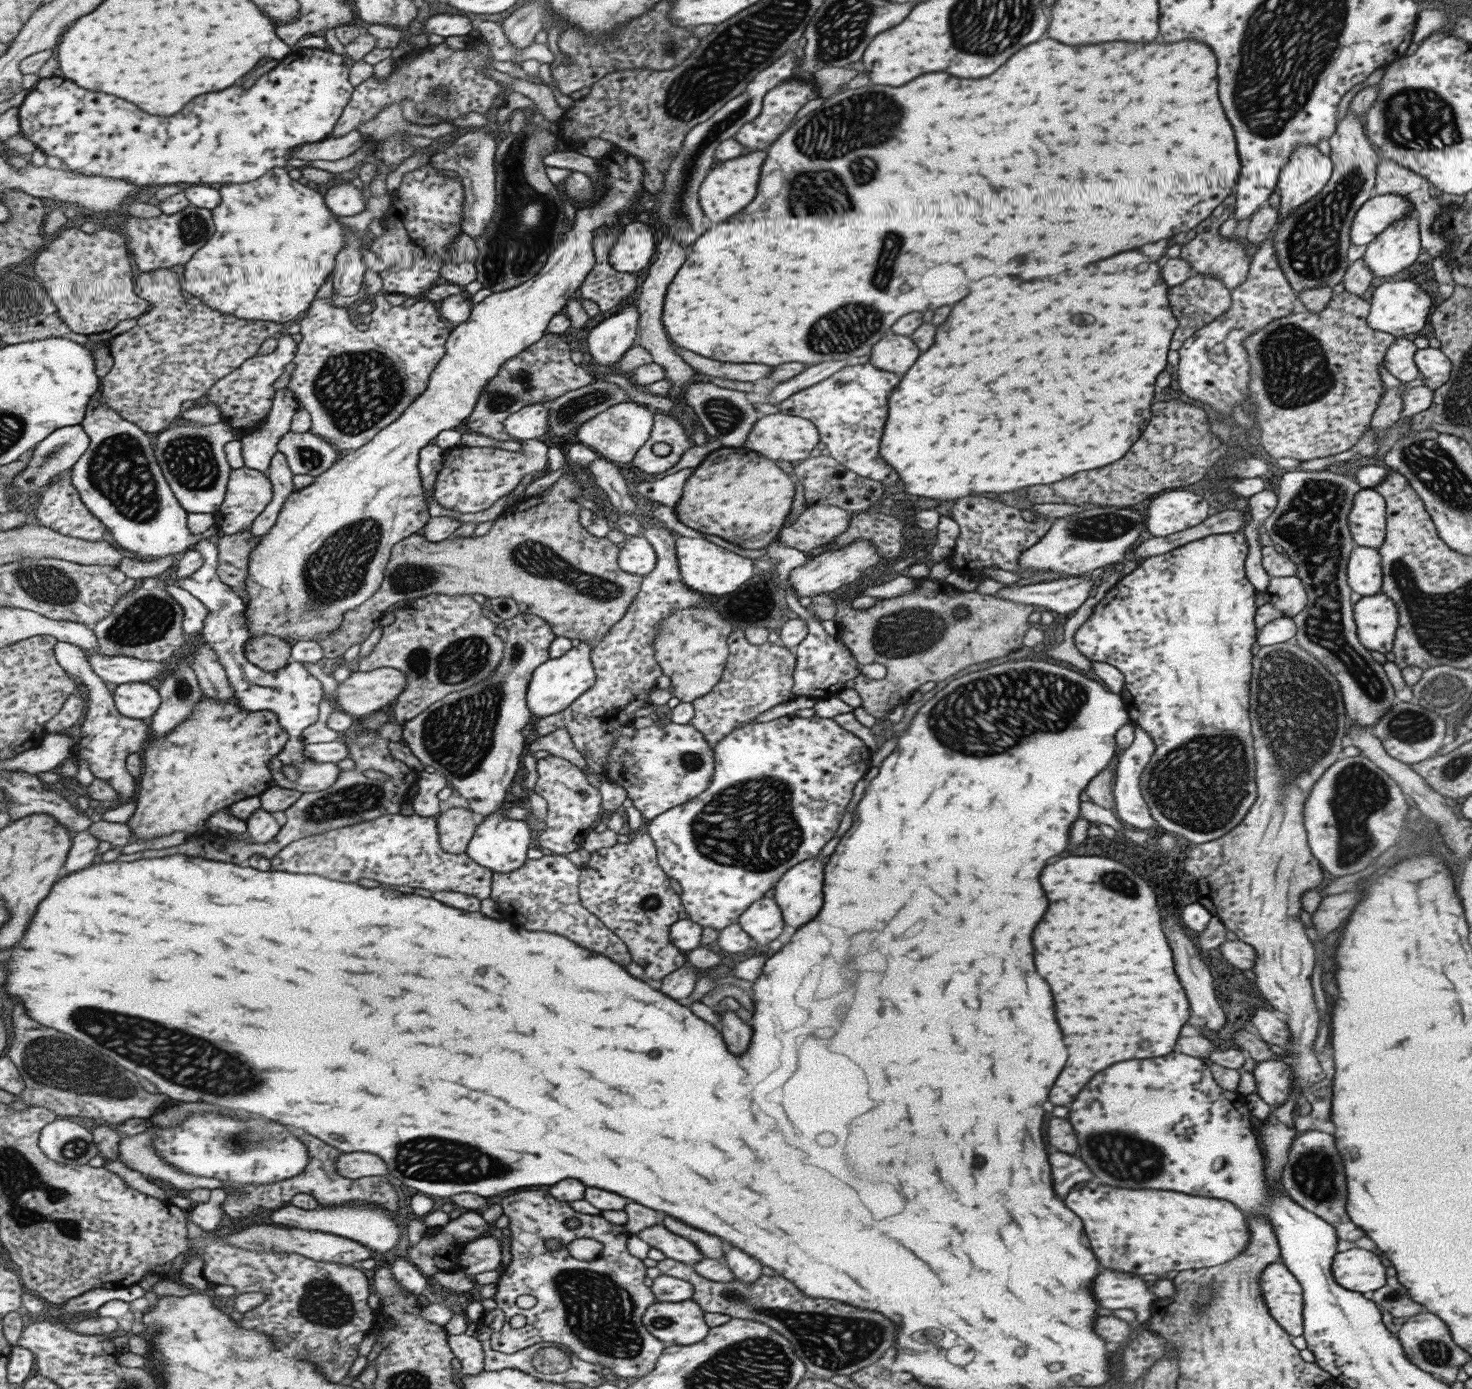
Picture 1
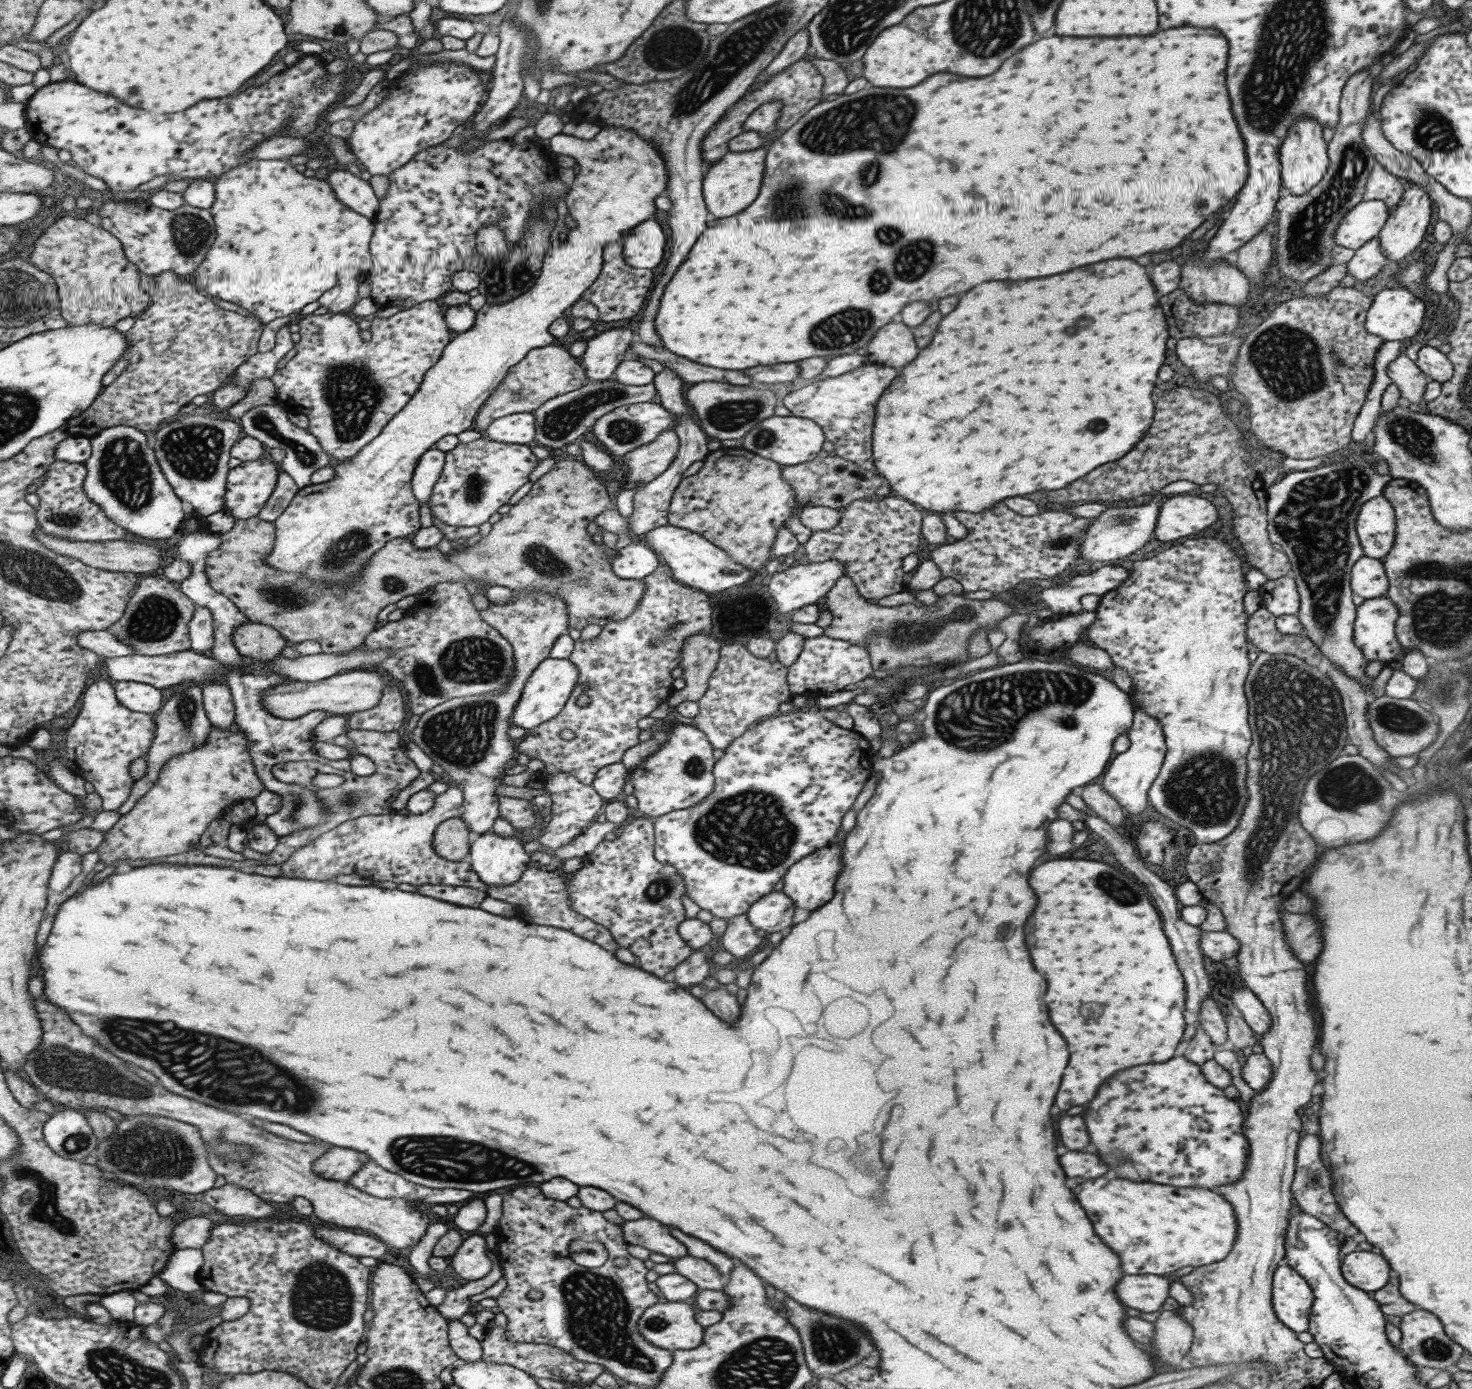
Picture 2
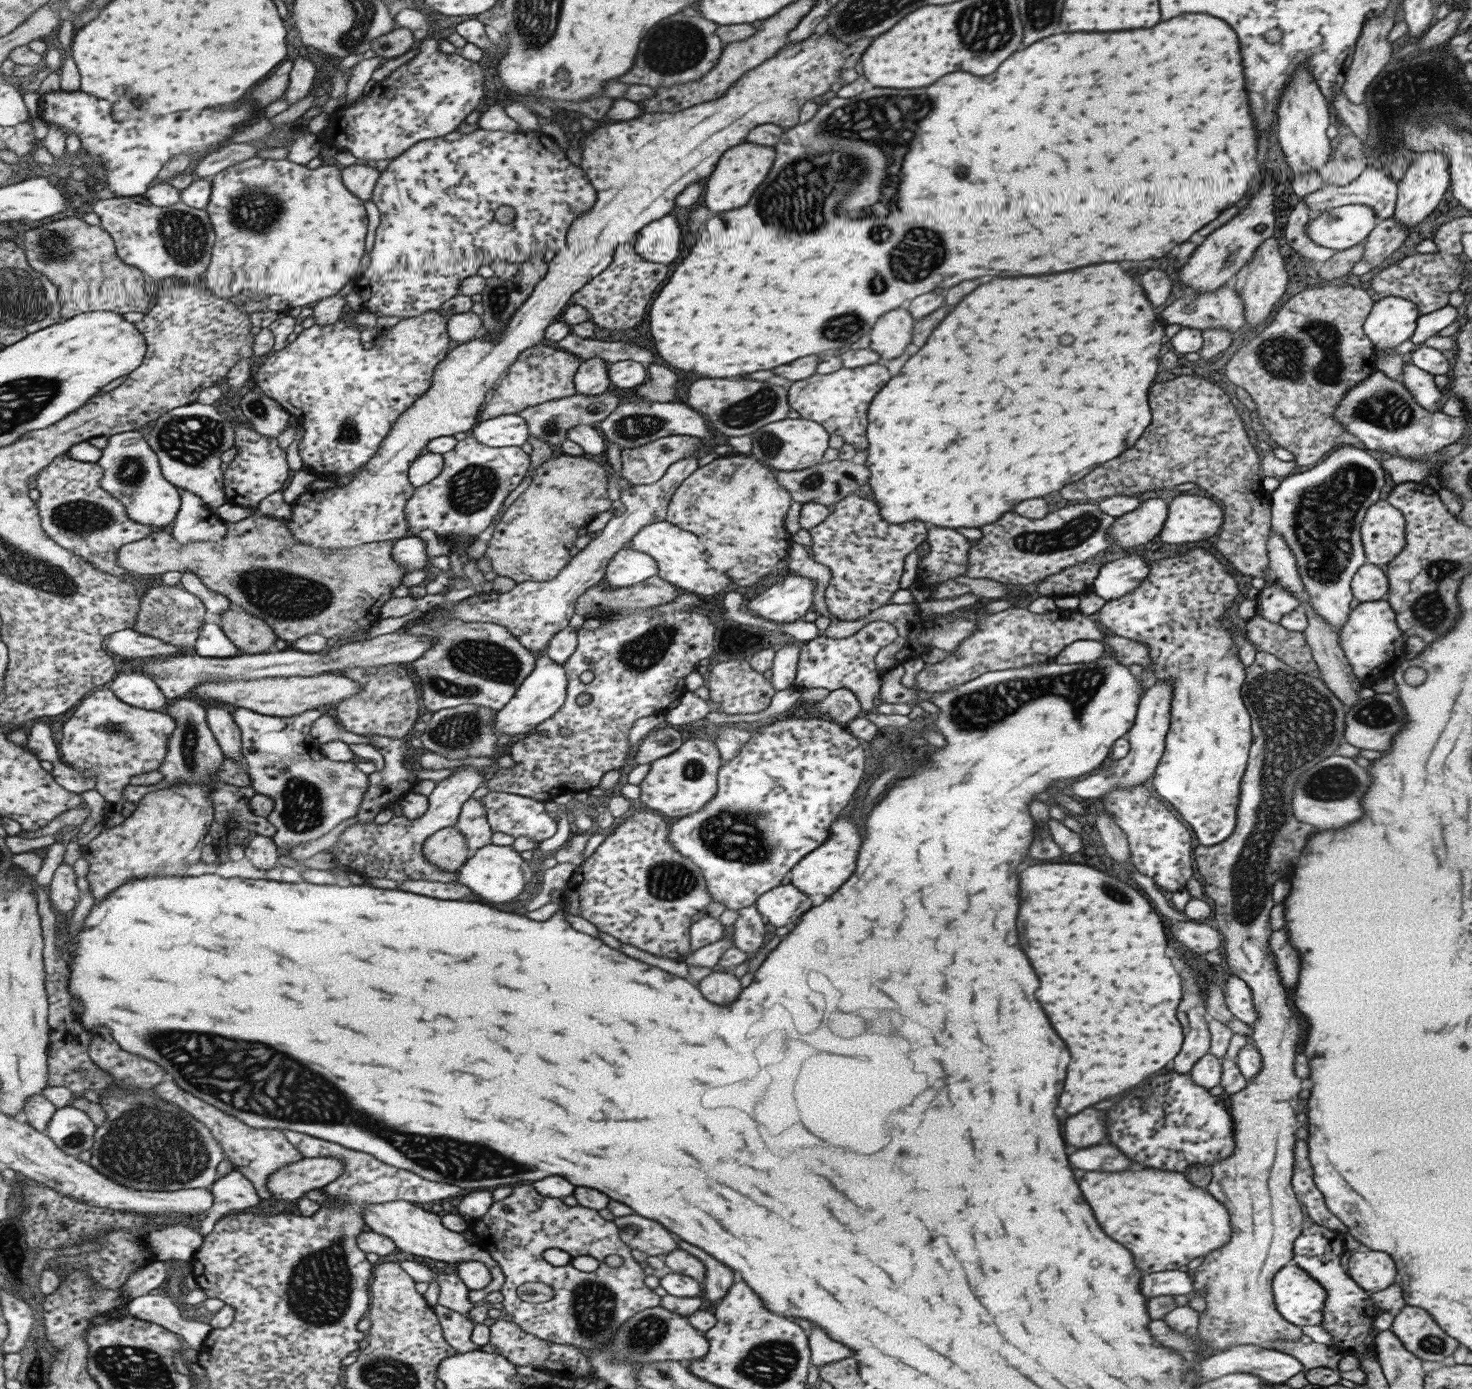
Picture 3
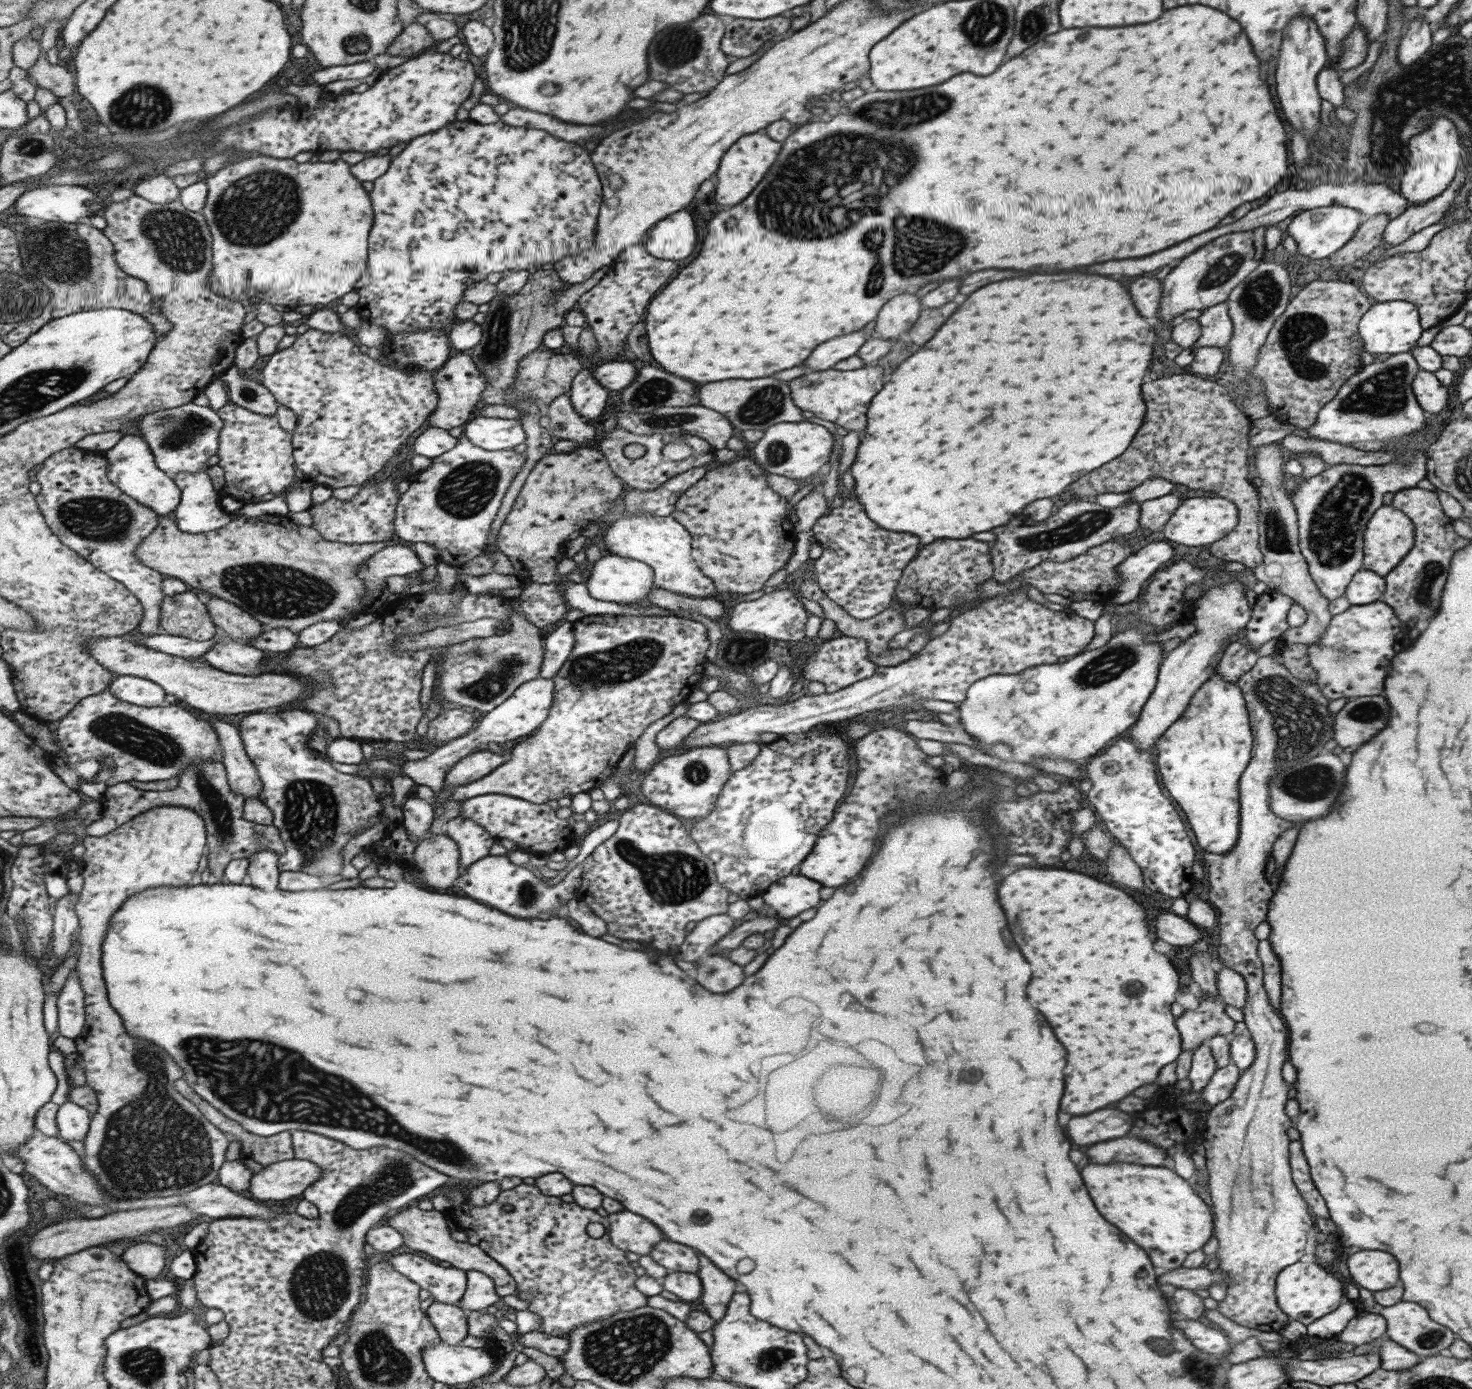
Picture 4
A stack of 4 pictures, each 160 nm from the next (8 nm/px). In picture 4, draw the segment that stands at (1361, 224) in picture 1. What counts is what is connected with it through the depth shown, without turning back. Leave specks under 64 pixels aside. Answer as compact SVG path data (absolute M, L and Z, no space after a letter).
M1344 206L1312 208L1294 214L1291 223L1286 225L1286 231L1295 241L1298 254L1310 259L1322 259L1341 249L1348 240L1351 240L1362 219L1358 210Z

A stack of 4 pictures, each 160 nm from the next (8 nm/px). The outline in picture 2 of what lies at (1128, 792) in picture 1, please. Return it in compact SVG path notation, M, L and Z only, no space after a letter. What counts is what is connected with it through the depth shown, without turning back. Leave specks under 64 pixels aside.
M1133 705L1132 723L1125 733L1130 742L1128 749L1109 760L1099 786L1111 798L1114 798L1119 806L1122 806L1125 815L1135 818L1147 806L1146 792L1162 765L1165 745L1160 724L1156 722L1155 718L1145 714L1138 706Z

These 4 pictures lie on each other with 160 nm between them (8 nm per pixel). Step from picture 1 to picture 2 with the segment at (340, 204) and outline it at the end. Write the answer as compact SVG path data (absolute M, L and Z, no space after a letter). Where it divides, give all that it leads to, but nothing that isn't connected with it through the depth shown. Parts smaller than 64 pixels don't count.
M335 171L328 178L335 196L359 214L375 220L380 209L380 200L375 196L375 190L368 181L351 172Z

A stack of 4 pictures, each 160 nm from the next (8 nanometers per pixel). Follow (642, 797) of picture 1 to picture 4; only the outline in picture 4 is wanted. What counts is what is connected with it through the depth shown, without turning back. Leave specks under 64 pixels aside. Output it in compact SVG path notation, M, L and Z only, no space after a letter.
M719 746L695 747L655 762L641 783L641 795L649 805L668 811L688 823L711 812L730 772L725 749Z

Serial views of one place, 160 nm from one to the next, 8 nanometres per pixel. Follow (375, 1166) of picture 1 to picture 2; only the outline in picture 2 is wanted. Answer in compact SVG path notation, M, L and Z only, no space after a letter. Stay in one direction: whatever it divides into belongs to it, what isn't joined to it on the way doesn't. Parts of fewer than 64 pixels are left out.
M335 1146L317 1160L314 1169L323 1178L348 1182L369 1160L367 1154Z

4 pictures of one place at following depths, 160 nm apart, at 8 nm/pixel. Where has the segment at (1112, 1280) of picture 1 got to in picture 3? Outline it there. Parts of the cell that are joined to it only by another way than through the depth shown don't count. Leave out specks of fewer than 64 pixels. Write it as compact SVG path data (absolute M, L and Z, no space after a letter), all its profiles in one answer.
M1177 1269L1143 1274L1139 1282L1139 1292L1147 1300L1167 1294L1169 1296L1187 1294L1191 1290L1193 1288L1190 1272L1181 1272Z

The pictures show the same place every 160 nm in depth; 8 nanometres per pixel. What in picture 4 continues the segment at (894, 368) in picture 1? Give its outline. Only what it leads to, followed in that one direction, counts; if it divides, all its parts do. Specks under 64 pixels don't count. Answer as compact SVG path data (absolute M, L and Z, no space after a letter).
M910 292L890 298L877 313L873 335L895 341L914 325L922 308L921 299Z

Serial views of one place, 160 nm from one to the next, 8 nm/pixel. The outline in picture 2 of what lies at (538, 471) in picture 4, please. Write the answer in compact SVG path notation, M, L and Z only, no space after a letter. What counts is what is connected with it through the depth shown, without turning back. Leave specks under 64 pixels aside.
M566 458L555 462L553 467L549 469L548 472L540 476L532 485L529 491L520 499L517 503L511 506L509 512L502 516L499 521L492 526L491 531L485 537L476 543L475 545L467 548L462 548L460 551L454 551L454 554L441 554L441 550L437 546L429 548L429 550L419 550L415 548L413 544L412 537L398 538L387 543L387 545L379 550L379 553L373 557L373 559L368 562L368 565L363 570L360 570L360 574L355 574L354 579L349 579L347 583L341 583L341 585L331 585L331 583L315 583L311 581L309 577L305 576L301 572L299 574L293 574L293 572L277 572L277 568L270 566L267 560L269 554L273 554L274 544L277 536L277 527L275 523L265 522L265 520L259 518L259 516L251 518L249 520L239 520L236 522L234 528L227 533L222 532L223 542L219 549L213 551L209 555L208 559L208 574L210 578L211 586L214 590L218 592L225 593L235 604L247 615L250 622L260 622L267 626L272 626L276 628L287 640L291 641L291 645L296 643L305 642L307 640L314 640L315 642L320 642L322 644L322 650L326 654L343 654L351 653L362 646L368 640L368 637L375 628L377 628L377 622L379 622L379 614L383 608L387 608L389 604L395 604L399 600L403 600L405 596L419 596L426 593L427 590L433 590L438 585L447 582L455 583L475 583L479 587L491 587L491 586L505 586L511 590L515 591L527 591L527 593L552 593L562 595L562 601L564 606L566 606L567 618L569 622L567 625L567 630L575 628L575 630L581 631L584 627L589 624L596 624L597 626L603 626L609 621L617 621L624 619L631 611L637 606L638 600L641 598L643 592L645 592L645 583L643 580L621 580L621 578L616 578L615 574L611 570L610 559L612 556L612 551L608 550L604 545L597 545L593 540L592 536L589 536L586 532L586 527L591 520L595 519L604 510L615 509L615 503L611 502L608 497L608 492L606 491L603 481L599 478L598 474L592 471L589 467L585 466L581 460L576 458Z

